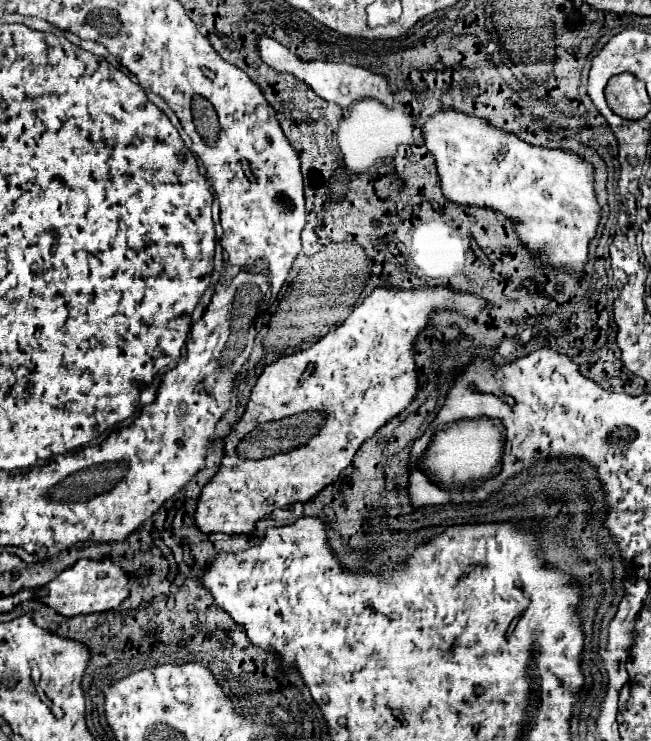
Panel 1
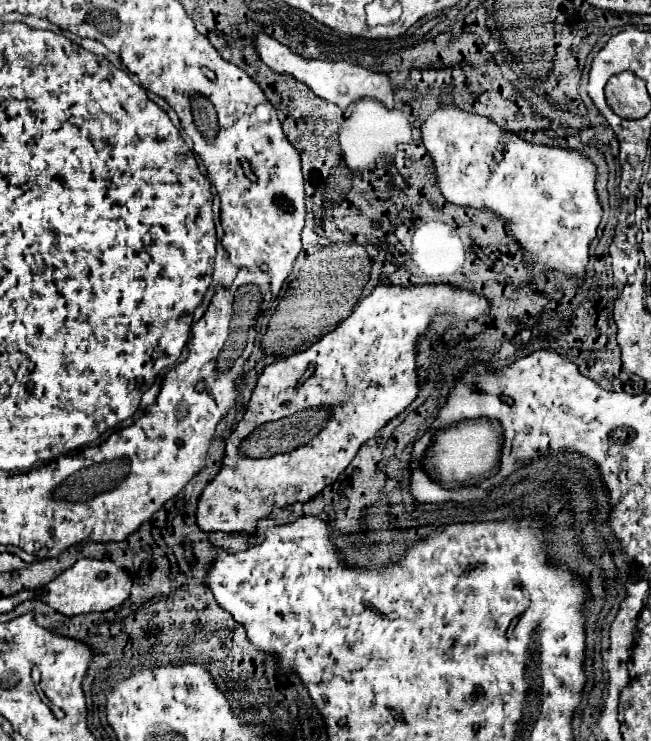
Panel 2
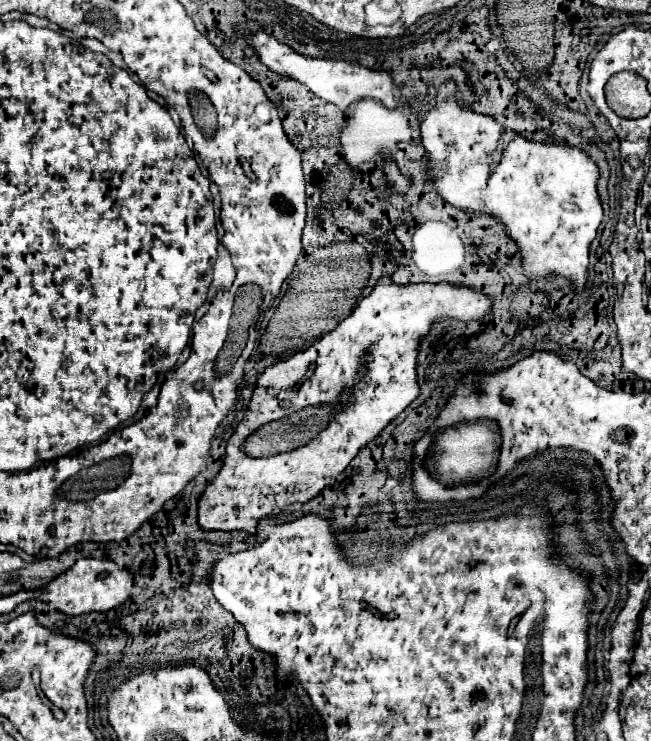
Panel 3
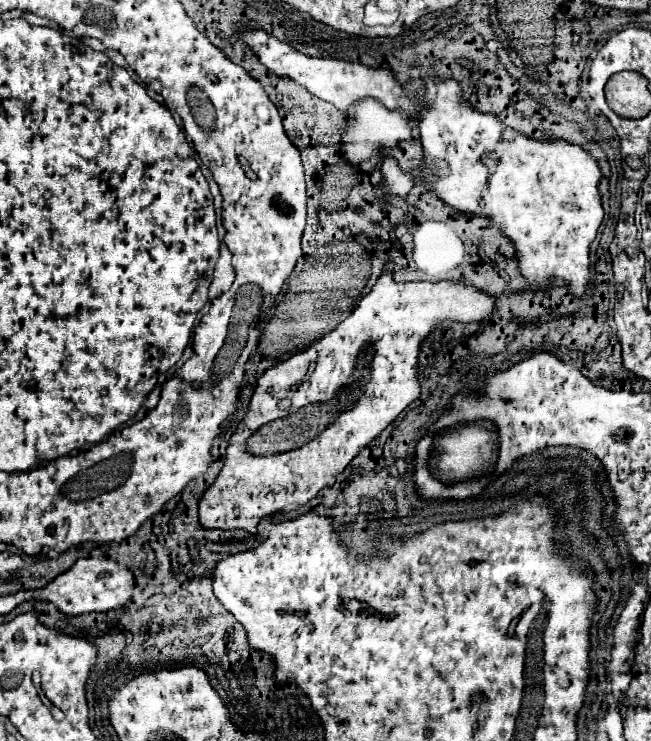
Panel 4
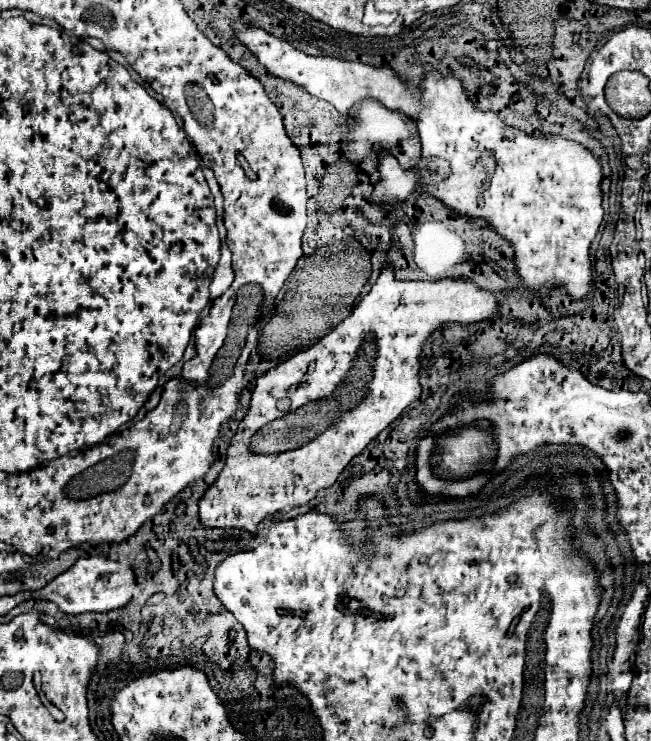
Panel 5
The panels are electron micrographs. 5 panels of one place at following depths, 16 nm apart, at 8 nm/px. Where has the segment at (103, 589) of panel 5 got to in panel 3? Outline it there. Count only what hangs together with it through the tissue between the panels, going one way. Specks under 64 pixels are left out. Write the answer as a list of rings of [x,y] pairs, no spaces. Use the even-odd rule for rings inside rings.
[[[82,558],[72,568],[56,576],[50,584],[42,590],[36,590],[38,598],[54,606],[58,612],[66,616],[78,616],[88,612],[108,612],[112,608],[122,606],[132,594],[132,574],[116,566],[112,560],[98,560],[98,558]]]

